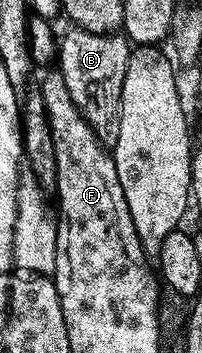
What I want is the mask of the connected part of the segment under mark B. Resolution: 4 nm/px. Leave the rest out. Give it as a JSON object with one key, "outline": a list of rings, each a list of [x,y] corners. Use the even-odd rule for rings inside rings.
{"outline":[[[76,26],[70,30],[64,35],[62,32],[58,40],[57,70],[65,77],[69,97],[73,97],[73,105],[77,105],[85,121],[89,121],[93,133],[97,133],[104,145],[114,145],[119,136],[121,85],[125,85],[125,69],[129,69],[132,44],[122,33],[102,35]]]}

